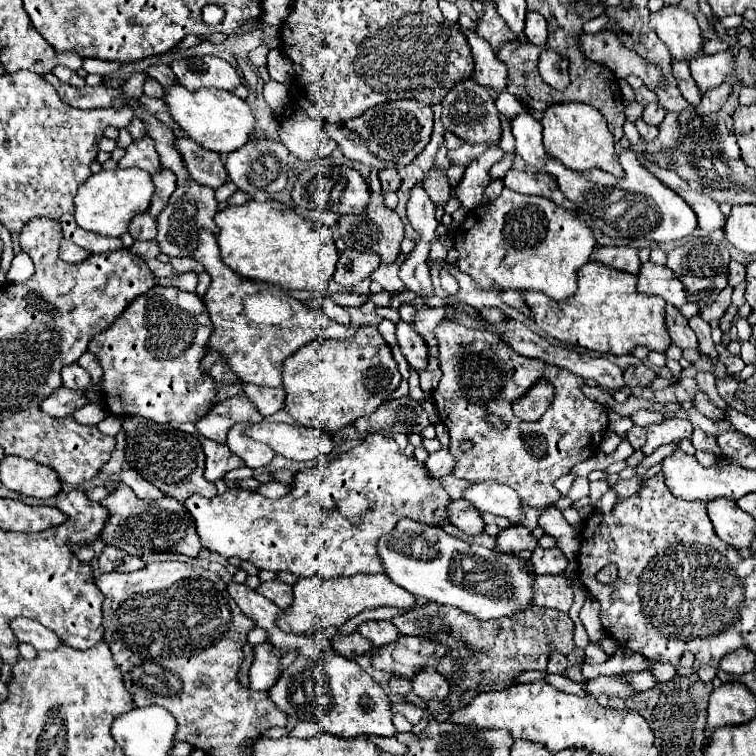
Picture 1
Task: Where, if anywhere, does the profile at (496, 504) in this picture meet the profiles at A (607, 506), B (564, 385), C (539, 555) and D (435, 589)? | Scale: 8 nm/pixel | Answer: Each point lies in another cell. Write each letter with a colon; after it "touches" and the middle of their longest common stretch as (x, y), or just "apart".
A: apart
B: touches (505, 485)
C: apart
D: apart

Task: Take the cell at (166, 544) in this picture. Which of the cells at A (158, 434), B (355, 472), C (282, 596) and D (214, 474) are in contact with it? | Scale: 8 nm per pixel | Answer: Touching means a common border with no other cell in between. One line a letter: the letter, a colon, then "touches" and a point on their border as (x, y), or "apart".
A: touches (173, 498)
B: touches (193, 523)
C: apart
D: apart

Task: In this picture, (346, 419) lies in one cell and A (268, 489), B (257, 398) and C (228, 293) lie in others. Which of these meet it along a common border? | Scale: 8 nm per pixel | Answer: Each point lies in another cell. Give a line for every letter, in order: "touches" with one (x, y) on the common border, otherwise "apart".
A: apart
B: touches (285, 396)
C: touches (305, 344)

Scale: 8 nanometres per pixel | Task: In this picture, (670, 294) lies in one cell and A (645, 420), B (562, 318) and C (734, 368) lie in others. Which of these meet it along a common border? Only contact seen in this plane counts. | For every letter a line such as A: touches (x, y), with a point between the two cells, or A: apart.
A: apart
B: touches (648, 294)
C: apart

